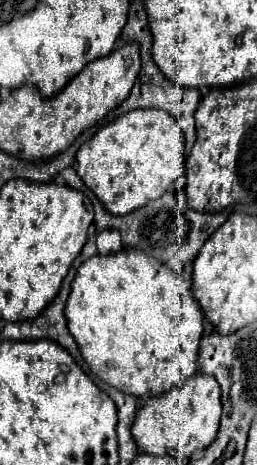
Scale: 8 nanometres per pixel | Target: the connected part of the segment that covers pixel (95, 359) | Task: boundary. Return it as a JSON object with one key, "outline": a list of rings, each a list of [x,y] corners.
{"outline":[[[124,248],[116,254],[96,254],[84,262],[72,282],[64,314],[68,330],[72,330],[90,370],[124,394],[158,396],[182,386],[198,372],[198,344],[204,330],[204,314],[192,296],[192,288],[180,274],[140,250]]]}

